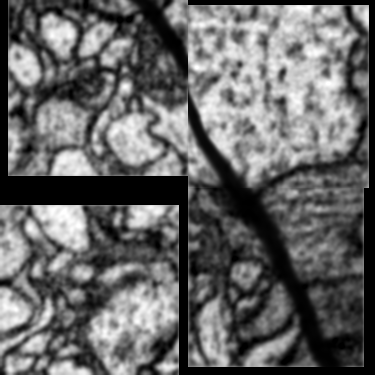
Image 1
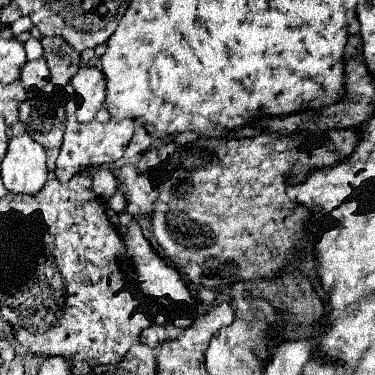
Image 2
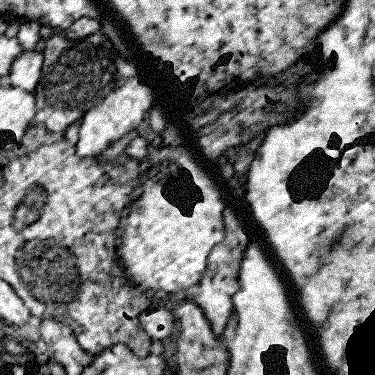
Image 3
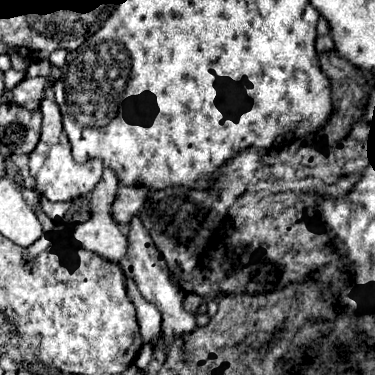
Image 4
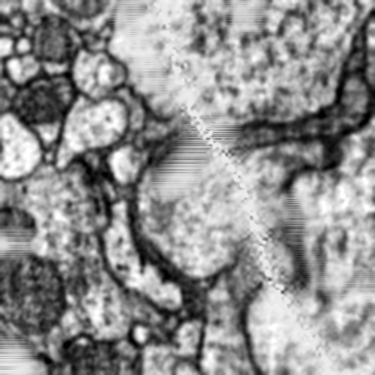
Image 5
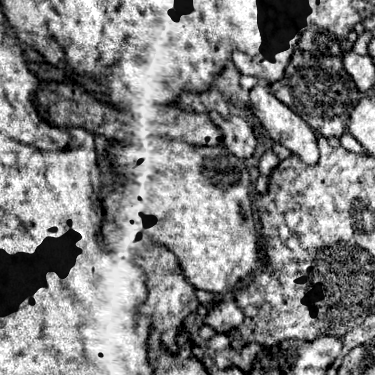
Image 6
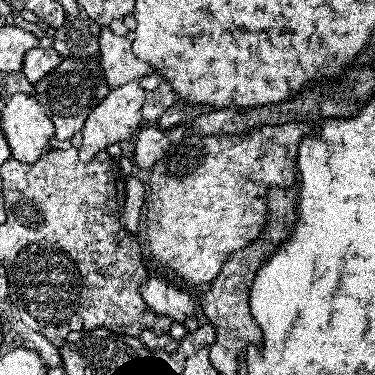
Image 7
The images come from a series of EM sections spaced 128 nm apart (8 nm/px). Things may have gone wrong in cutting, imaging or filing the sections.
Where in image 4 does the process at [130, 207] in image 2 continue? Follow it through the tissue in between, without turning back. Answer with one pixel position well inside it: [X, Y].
[151, 277]

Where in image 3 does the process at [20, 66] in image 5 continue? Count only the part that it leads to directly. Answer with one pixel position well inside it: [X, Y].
[25, 71]

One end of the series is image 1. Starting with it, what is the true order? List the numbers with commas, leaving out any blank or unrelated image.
1, 4, 2, 5, 7, 6, 3

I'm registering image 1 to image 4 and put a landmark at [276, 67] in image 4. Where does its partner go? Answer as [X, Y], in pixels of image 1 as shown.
[304, 87]

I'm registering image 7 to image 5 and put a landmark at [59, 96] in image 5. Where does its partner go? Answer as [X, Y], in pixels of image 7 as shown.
[83, 92]

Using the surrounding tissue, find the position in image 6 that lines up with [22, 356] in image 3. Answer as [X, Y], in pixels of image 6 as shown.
[366, 357]

